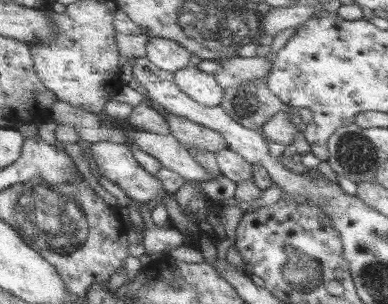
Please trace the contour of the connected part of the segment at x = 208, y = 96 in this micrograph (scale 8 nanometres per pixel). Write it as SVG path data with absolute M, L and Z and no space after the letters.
M192 64L175 72L175 83L184 94L202 106L218 106L227 95L215 75Z

